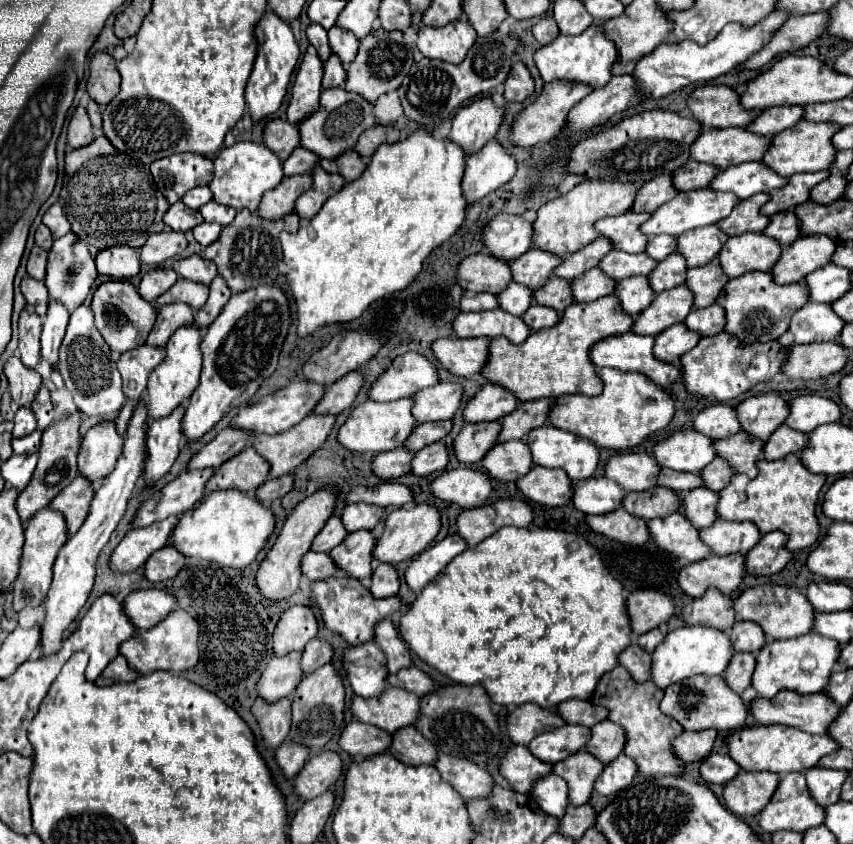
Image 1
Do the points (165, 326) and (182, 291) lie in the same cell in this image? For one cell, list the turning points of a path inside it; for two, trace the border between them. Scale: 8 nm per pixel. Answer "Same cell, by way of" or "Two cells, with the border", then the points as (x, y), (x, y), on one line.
Two cells, with the border (158, 311), (164, 305), (172, 304), (175, 302), (182, 302), (187, 304), (187, 306), (190, 306), (194, 313)

